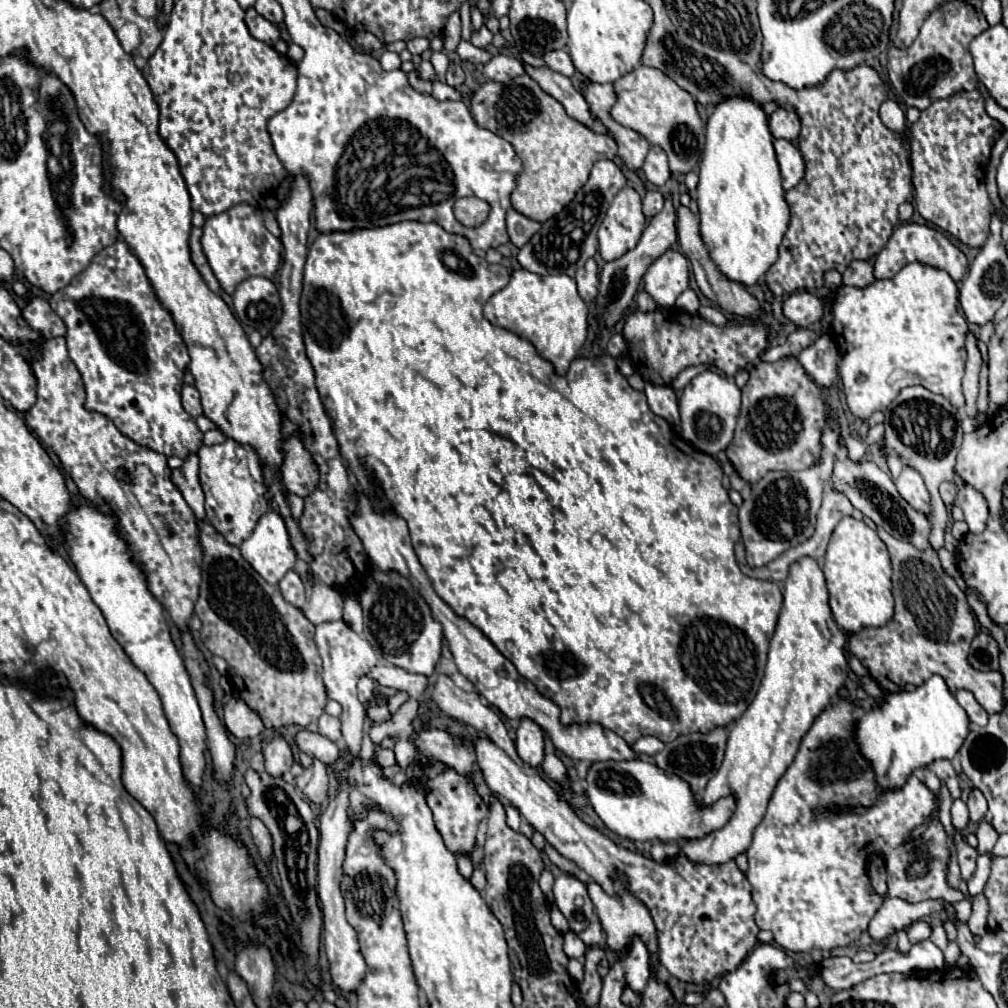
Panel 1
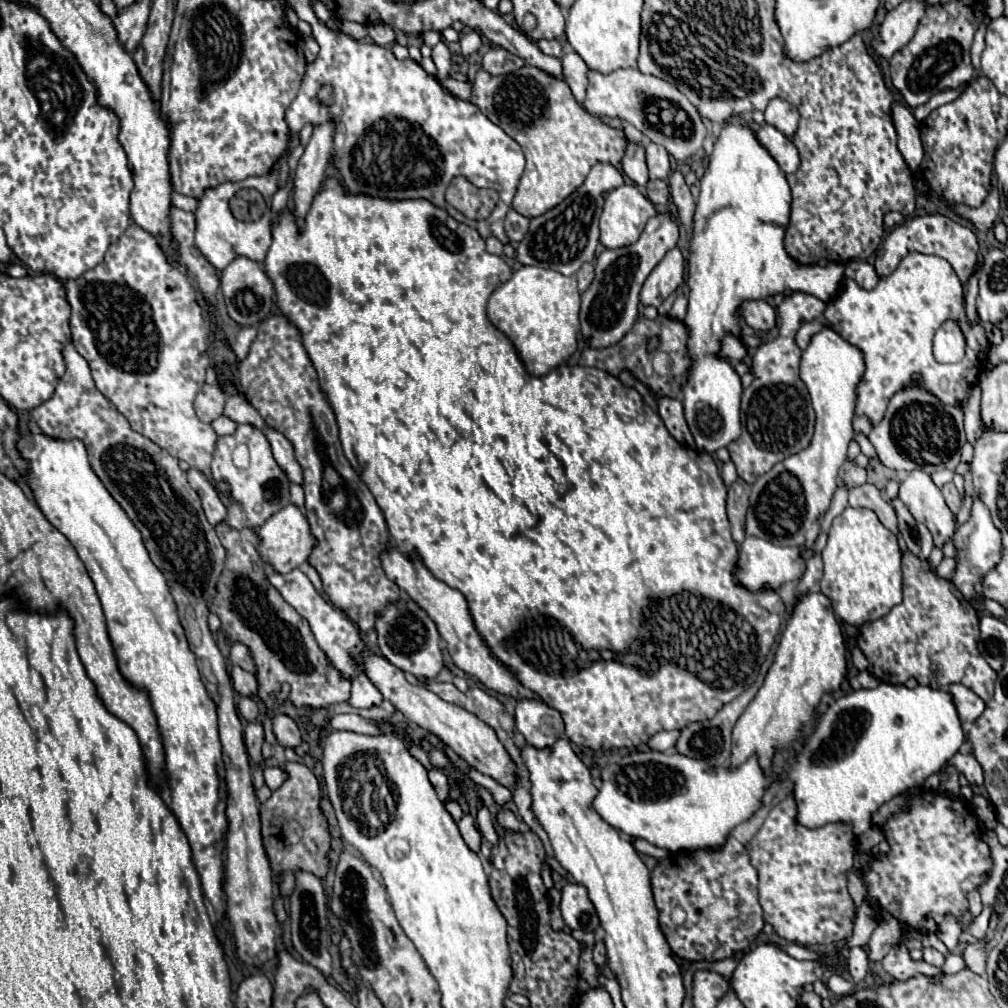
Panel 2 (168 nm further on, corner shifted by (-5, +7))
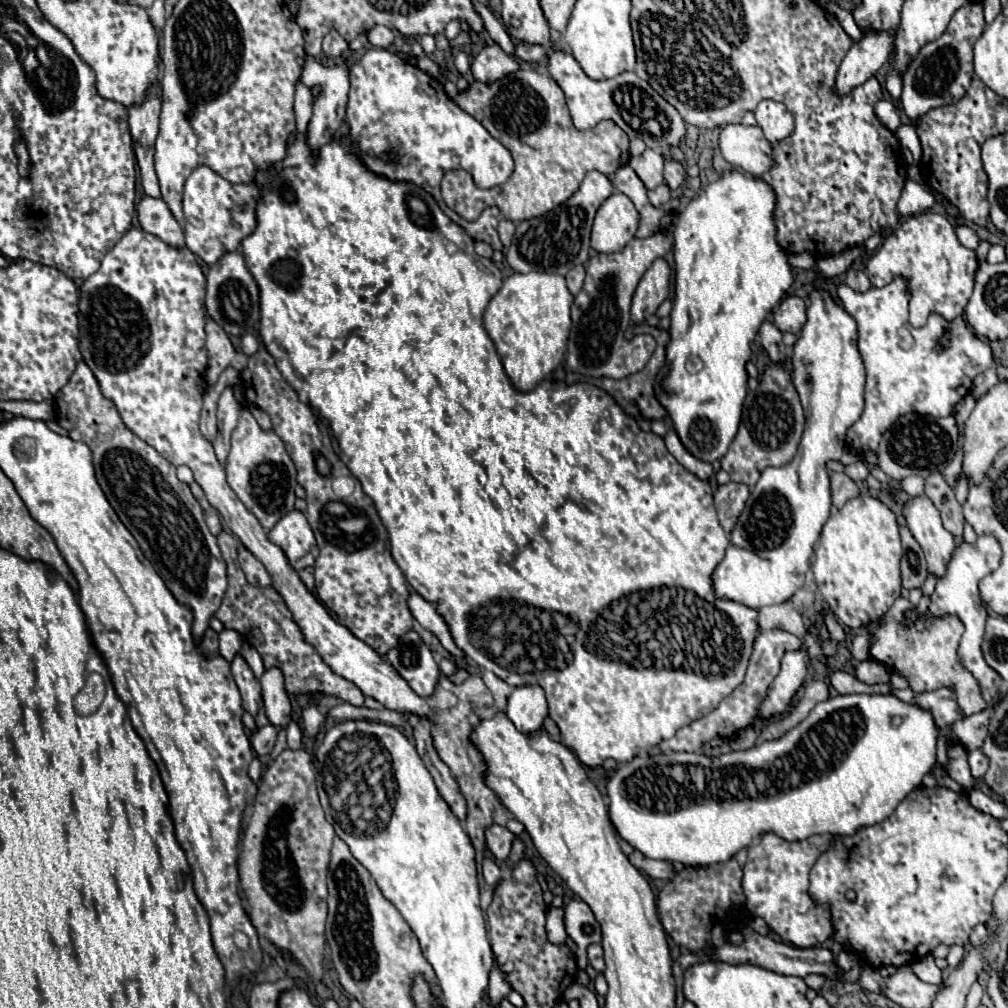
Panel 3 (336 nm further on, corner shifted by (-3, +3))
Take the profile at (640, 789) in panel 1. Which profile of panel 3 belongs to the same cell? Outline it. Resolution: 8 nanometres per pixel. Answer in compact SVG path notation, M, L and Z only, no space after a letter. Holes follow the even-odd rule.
M890 694L834 696L818 702L808 718L782 738L762 742L750 750L732 750L720 754L720 758L694 752L636 756L608 778L608 814L616 832L636 850L654 860L680 862L684 866L726 862L766 832L788 842L800 842L814 834L852 836L860 828L882 822L922 784L922 778L936 764L936 736L938 726L930 712L914 704L904 704ZM894 716L902 720L898 726L892 724ZM846 744L850 744L850 754Z

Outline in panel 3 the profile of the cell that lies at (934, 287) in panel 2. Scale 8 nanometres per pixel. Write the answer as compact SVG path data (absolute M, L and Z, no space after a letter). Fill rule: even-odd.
M894 278L884 288L870 288L864 294L840 284L838 298L858 324L858 350L866 368L864 414L846 432L846 444L858 454L866 450L876 452L882 438L880 434L884 434L898 416L910 412L922 416L952 416L956 404L970 392L972 380L994 364L990 346L974 336L964 318L946 322L934 314L928 316L922 328L912 328L908 322L910 294L902 278ZM900 328L906 328L914 338L908 350L900 348ZM940 344L944 344L942 350Z

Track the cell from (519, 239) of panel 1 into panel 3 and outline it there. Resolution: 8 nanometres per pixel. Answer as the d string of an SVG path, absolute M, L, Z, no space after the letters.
M500 220L500 224L498 224L498 234L500 234L500 240L502 240L502 244L504 244L504 250L510 246L510 240L512 240L512 236L514 236L514 222L510 222L510 220Z

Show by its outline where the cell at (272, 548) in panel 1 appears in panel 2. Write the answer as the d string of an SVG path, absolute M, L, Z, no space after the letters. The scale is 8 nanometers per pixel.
M288 504L282 510L278 510L276 514L272 514L256 532L258 532L258 546L256 546L258 554L264 564L272 566L276 574L288 574L290 570L298 568L302 562L306 562L314 546L314 540L308 528L308 520L294 504Z

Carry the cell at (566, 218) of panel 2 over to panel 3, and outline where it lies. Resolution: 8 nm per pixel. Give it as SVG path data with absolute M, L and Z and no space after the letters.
M592 170L586 174L586 178L582 180L580 188L574 192L572 198L566 200L566 206L558 206L552 212L532 218L532 220L524 220L520 224L516 224L516 232L512 238L512 244L506 252L506 262L510 264L510 268L514 272L526 274L526 272L546 272L546 274L560 274L564 276L570 268L584 264L588 260L588 250L590 250L590 228L592 228L592 220L594 214L598 210L598 206L610 196L614 194L614 186L612 182Z

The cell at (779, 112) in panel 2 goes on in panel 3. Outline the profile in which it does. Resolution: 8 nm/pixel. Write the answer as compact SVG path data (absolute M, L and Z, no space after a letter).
M762 100L754 114L756 114L758 126L764 130L764 136L770 144L784 140L794 130L794 118L782 102Z

